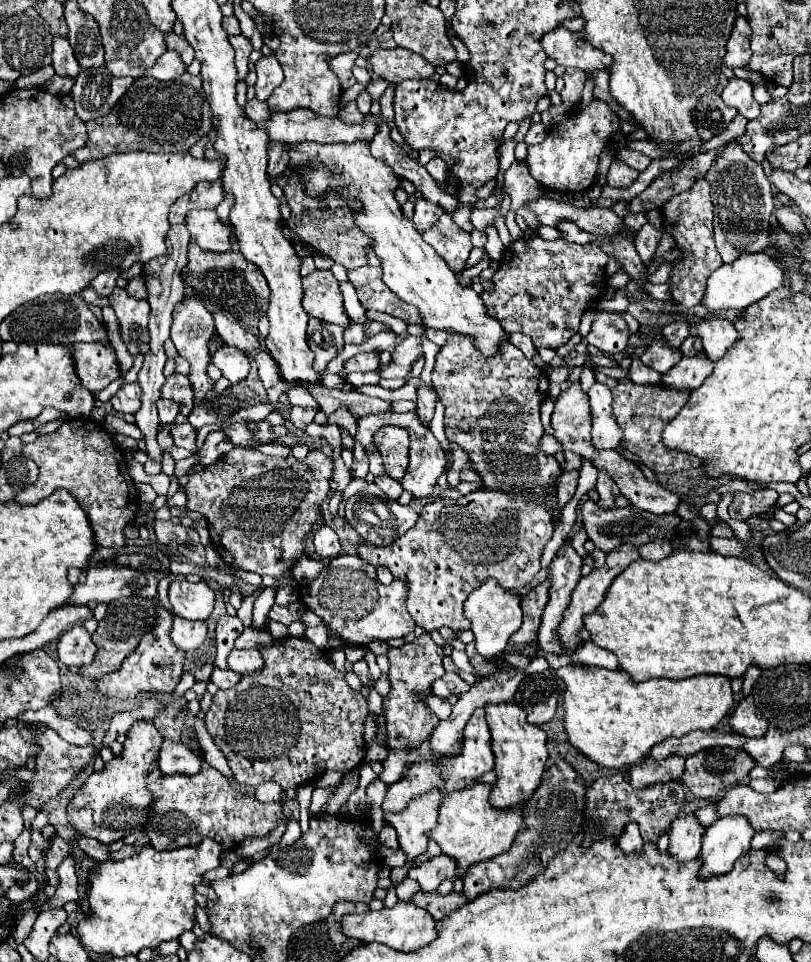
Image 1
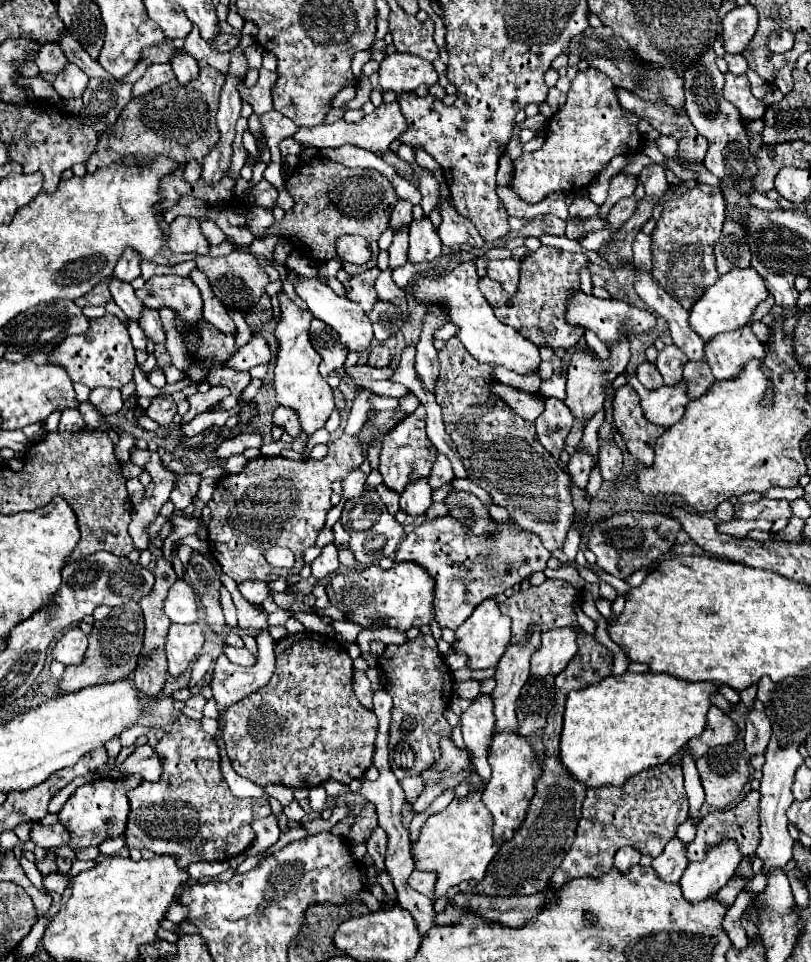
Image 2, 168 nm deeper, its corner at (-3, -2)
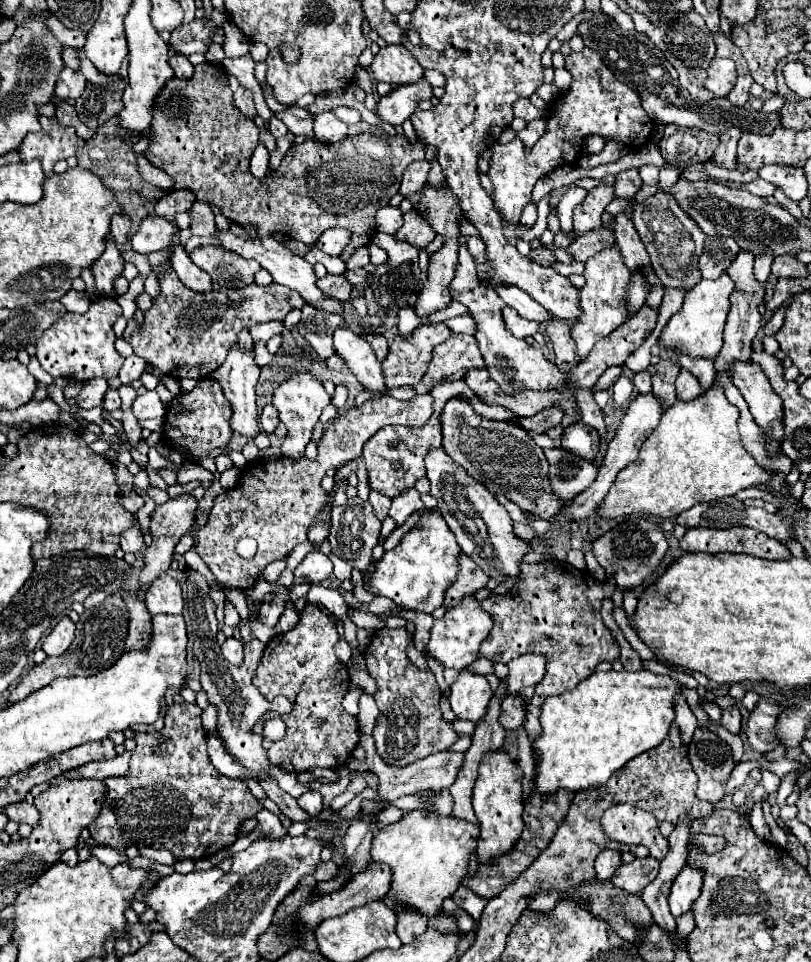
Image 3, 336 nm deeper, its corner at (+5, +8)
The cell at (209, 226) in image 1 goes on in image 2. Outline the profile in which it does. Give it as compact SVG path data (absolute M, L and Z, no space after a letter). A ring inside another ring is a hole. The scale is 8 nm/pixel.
M176 217L170 223L168 247L172 253L198 253L208 255L210 243L200 229L200 219L194 217Z

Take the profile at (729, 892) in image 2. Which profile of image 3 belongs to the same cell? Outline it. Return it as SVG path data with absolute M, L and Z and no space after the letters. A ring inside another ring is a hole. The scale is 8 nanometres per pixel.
M691 910L676 918L676 931L681 937L687 937L695 927L695 921Z

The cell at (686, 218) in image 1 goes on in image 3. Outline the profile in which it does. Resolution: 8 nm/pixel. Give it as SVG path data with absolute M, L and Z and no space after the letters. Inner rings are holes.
M656 193L648 197L642 205L634 203L632 223L650 255L652 269L664 287L694 287L702 277L698 269L698 257L704 247L706 235L696 227L696 223L680 209L674 197L668 193Z

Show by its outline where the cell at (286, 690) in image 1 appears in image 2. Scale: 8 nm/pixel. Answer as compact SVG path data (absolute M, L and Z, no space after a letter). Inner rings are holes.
M304 631L304 633L296 633L296 635L288 635L280 641L276 641L276 647L274 647L274 655L276 655L276 669L274 669L274 675L270 679L270 683L266 687L262 687L260 691L254 691L252 695L240 699L240 703L234 703L232 707L228 707L226 711L220 711L220 733L222 733L222 739L224 739L224 745L226 745L226 753L230 757L230 763L232 763L232 769L240 775L240 777L246 777L250 779L252 783L256 785L274 785L274 783L280 783L280 785L286 785L286 787L292 787L292 789L312 789L316 785L322 785L324 781L328 779L334 779L334 781L340 781L344 785L348 785L352 779L360 779L368 767L372 765L372 755L374 755L374 737L376 737L376 729L378 729L378 719L374 715L374 711L366 709L364 705L360 705L360 701L356 699L354 691L352 691L352 659L350 655L346 653L346 649L330 635L320 635L320 633L310 633L310 631Z

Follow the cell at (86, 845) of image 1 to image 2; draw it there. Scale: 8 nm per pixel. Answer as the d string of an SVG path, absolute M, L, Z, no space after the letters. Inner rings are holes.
M34 823L32 841L34 841L38 847L44 847L44 849L68 847L70 835L68 835L68 829L62 827L62 823L56 823L56 825L50 825L50 827L44 827L44 825L40 825L40 823Z

